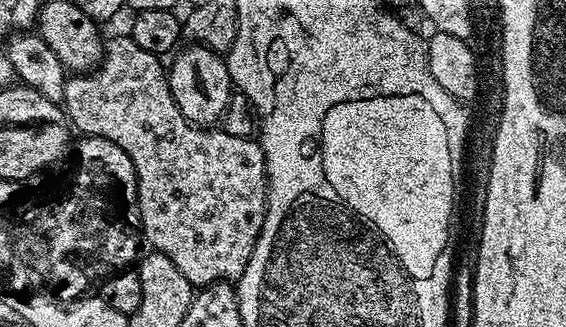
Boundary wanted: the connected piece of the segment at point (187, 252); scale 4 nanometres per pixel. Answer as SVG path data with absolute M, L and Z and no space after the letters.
M128 34L105 43L104 59L99 68L67 77L62 107L77 133L110 138L110 142L122 146L122 150L130 154L138 178L135 207L140 208L139 227L143 239L145 236L155 251L166 254L193 289L239 281L250 262L250 254L254 254L268 205L268 175L259 139L234 138L234 134L226 134L212 126L198 128L191 124L174 102L161 57L150 54L150 50L142 50Z

